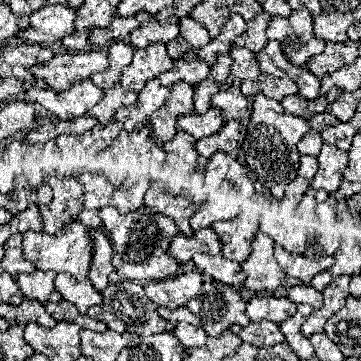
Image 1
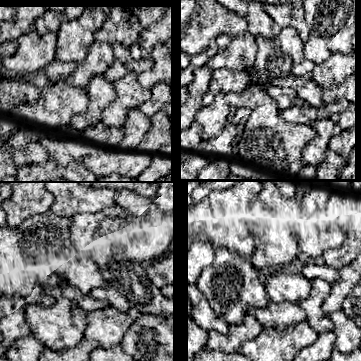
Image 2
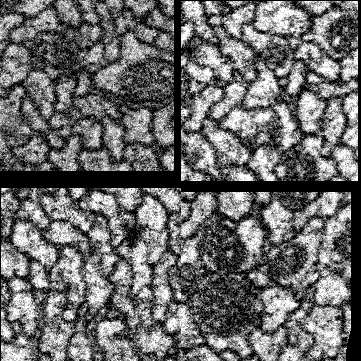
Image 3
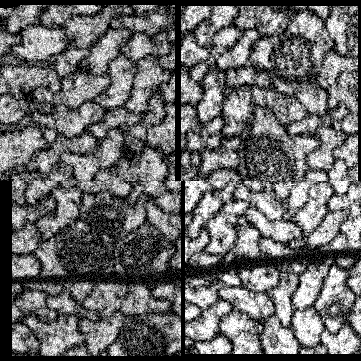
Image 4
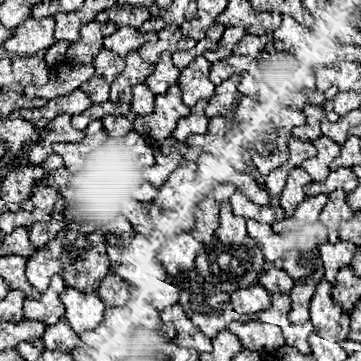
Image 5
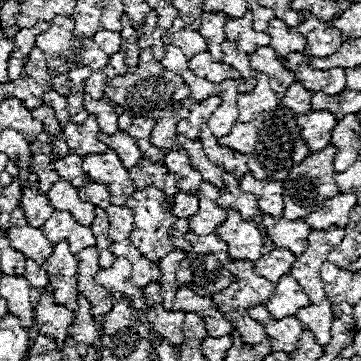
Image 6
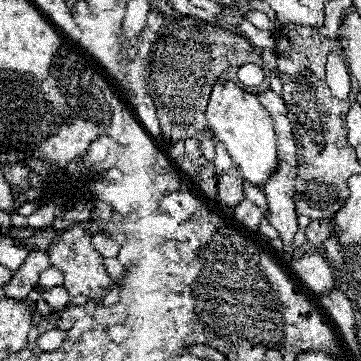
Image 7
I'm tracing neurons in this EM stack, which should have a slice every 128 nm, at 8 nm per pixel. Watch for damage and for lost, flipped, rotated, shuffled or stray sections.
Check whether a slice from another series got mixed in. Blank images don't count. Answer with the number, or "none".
7

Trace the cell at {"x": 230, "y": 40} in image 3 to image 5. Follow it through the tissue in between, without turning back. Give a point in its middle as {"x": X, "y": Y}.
{"x": 308, "y": 212}

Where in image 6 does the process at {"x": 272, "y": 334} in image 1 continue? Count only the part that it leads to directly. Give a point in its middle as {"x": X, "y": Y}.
{"x": 347, "y": 134}

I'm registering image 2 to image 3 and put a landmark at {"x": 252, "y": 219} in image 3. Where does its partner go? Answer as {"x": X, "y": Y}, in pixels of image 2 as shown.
{"x": 167, "y": 239}

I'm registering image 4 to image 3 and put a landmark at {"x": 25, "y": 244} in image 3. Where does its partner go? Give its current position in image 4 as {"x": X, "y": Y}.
{"x": 110, "y": 40}

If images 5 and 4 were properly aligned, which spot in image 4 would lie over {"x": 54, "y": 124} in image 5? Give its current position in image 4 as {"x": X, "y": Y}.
{"x": 64, "y": 136}

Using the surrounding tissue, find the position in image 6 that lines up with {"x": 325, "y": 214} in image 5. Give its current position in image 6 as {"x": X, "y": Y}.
{"x": 242, "y": 38}

